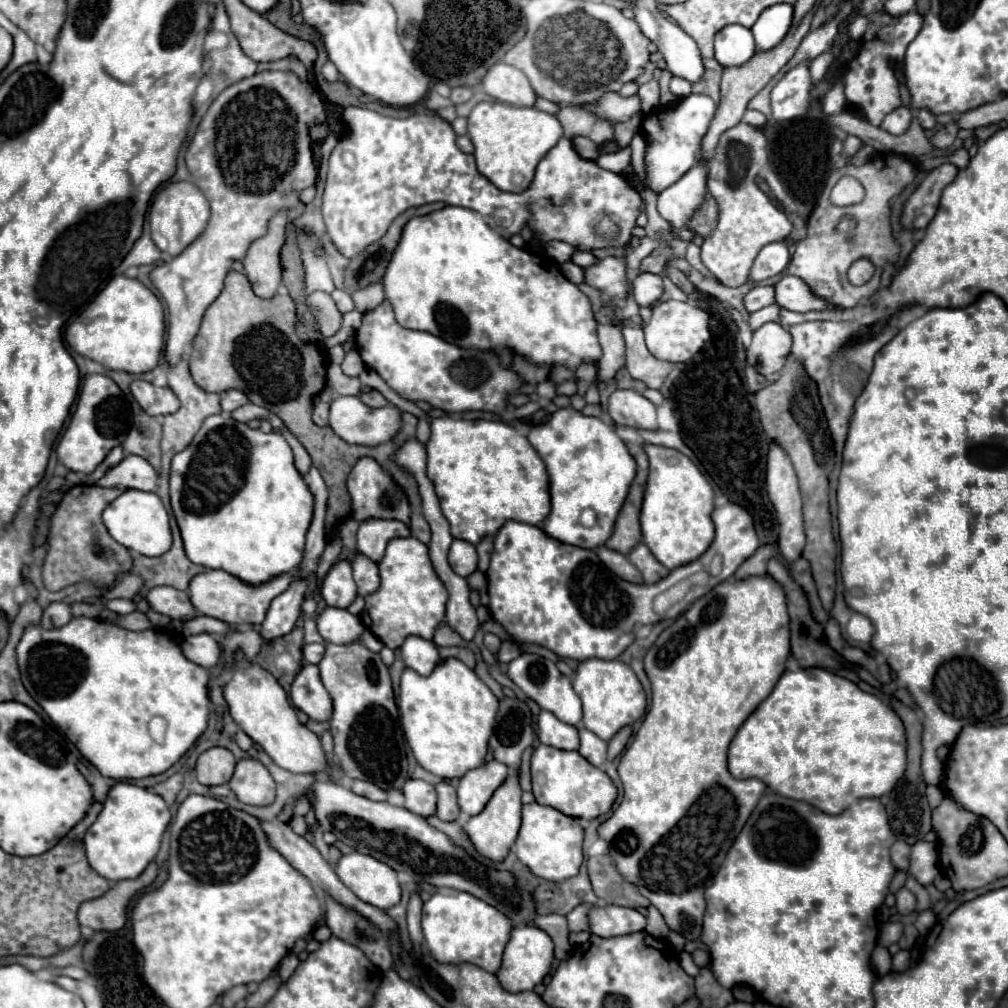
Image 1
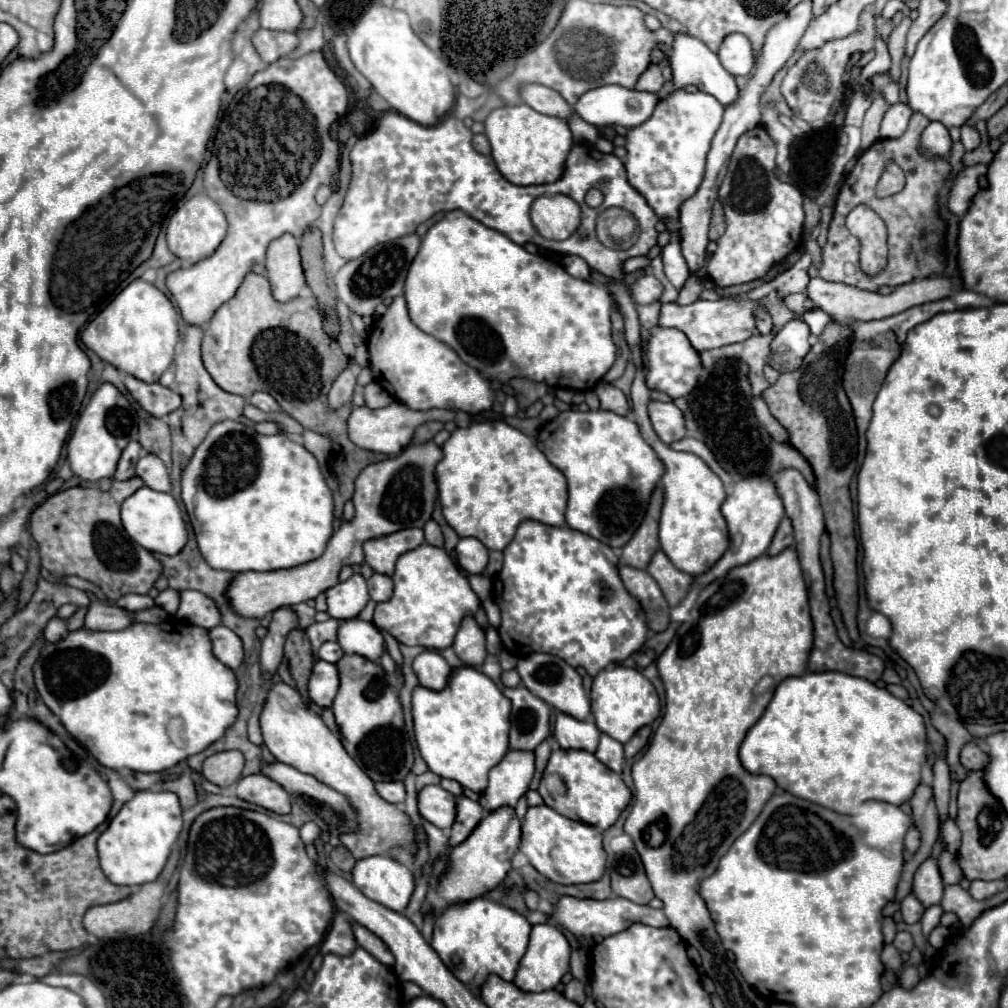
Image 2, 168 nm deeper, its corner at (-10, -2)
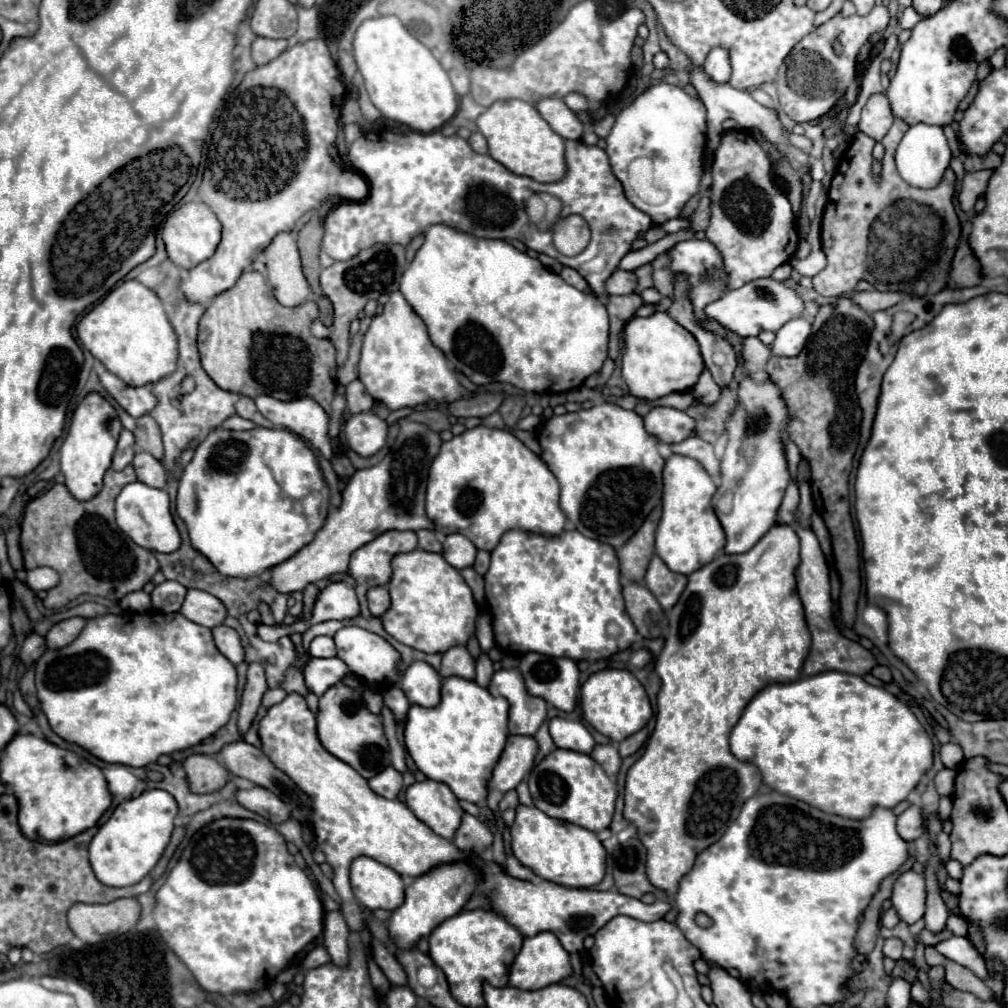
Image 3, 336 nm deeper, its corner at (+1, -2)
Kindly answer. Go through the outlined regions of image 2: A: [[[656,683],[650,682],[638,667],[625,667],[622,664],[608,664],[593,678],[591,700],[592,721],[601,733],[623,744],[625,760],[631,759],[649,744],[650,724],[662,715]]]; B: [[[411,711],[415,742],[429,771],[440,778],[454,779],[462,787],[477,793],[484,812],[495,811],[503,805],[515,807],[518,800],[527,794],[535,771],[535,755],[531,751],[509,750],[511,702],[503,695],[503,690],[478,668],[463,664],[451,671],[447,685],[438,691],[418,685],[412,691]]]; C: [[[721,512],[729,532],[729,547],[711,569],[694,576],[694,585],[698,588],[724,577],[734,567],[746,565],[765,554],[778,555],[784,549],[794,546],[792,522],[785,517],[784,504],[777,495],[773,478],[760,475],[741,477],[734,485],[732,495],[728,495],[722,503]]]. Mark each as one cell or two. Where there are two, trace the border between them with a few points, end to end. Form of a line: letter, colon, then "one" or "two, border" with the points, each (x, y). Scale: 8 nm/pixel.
A: two, border (649, 726), (642, 726), (623, 744)
B: two, border (509, 750), (487, 773), (487, 785), (477, 793)
C: two, border (784, 515), (777, 524), (775, 533), (765, 551), (766, 553)

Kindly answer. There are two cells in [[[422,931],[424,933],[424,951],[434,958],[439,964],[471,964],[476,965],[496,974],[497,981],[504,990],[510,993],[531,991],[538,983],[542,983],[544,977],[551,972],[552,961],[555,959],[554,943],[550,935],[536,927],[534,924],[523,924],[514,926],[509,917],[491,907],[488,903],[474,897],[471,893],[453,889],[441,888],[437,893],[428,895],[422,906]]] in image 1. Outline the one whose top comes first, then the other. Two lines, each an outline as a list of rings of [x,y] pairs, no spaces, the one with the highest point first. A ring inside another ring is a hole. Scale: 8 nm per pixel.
[[[445,888],[424,899],[421,922],[424,951],[427,951],[437,963],[471,964],[493,974],[498,974],[504,948],[514,927],[512,919],[482,899],[465,891]]]
[[[532,923],[514,926],[504,948],[501,967],[496,974],[497,981],[510,993],[534,990],[534,987],[542,983],[544,977],[551,972],[552,961],[555,959],[554,951],[554,943],[550,935],[540,927]]]

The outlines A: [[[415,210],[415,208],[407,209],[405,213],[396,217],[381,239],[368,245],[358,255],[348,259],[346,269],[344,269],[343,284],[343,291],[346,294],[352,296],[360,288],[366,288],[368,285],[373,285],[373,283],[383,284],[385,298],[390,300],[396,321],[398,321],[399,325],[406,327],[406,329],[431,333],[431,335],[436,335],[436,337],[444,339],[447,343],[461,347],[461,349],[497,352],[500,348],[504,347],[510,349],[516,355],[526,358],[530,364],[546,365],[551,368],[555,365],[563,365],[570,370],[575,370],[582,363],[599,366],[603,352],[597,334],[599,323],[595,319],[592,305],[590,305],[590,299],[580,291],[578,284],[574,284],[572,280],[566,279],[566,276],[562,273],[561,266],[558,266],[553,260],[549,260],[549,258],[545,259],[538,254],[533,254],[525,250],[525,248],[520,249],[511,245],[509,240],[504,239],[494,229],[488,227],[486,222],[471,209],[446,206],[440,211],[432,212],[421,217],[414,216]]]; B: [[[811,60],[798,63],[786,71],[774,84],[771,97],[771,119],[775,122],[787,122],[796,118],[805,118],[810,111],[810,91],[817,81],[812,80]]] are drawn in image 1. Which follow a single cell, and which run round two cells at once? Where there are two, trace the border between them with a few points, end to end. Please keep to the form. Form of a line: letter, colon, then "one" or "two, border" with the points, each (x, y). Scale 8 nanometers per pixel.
A: two, border (413, 215), (403, 226), (400, 240), (384, 271), (383, 283)
B: one

